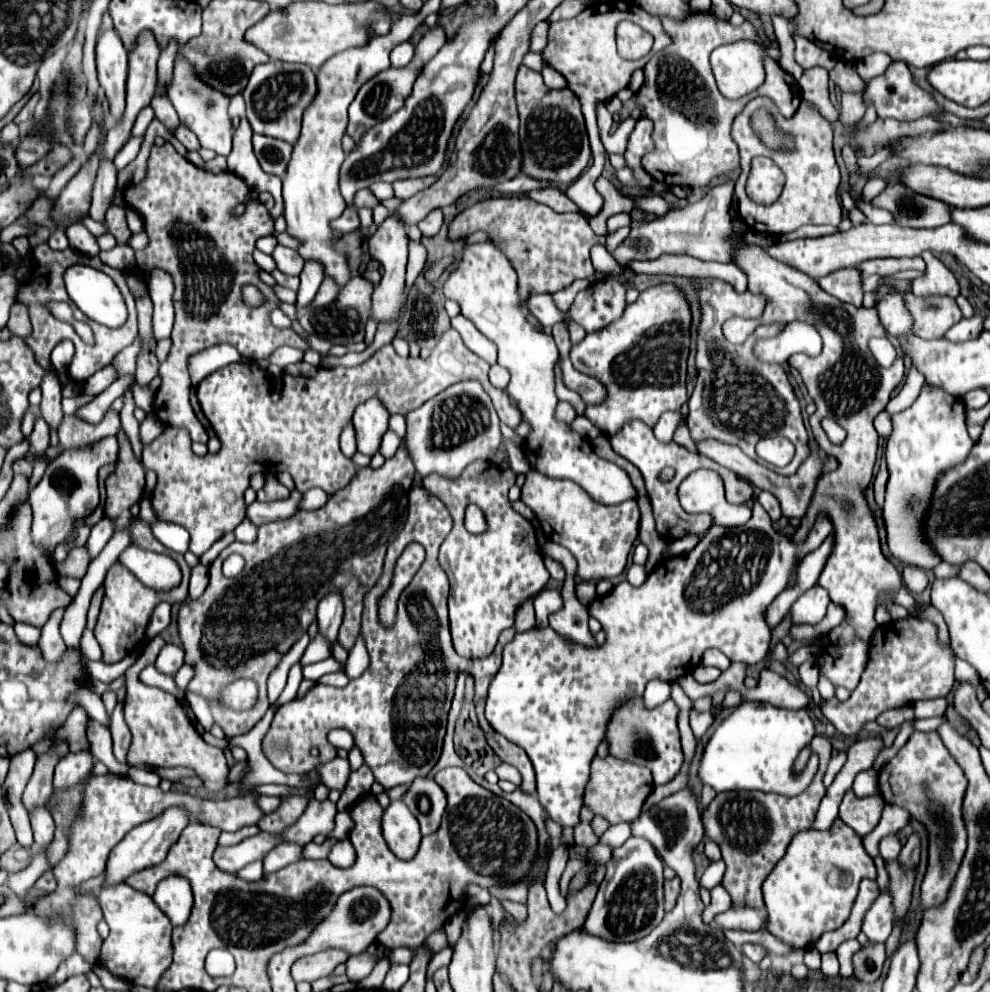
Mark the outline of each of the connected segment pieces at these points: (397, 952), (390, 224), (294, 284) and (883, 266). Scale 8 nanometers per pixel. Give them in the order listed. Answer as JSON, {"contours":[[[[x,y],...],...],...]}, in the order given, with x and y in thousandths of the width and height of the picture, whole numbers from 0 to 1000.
{"contours":[[[[397,957],[397,959],[391,963],[391,967],[393,967],[395,973],[413,971],[413,969],[415,969],[415,961],[413,961],[413,957]]],[[[401,211],[393,215],[393,219],[381,229],[381,233],[373,239],[373,257],[375,261],[381,261],[387,267],[387,281],[381,287],[377,295],[377,320],[381,324],[387,322],[399,322],[403,320],[405,301],[407,301],[407,289],[409,289],[409,267],[411,267],[411,227],[403,221]]],[[[278,271],[274,277],[278,279],[280,287],[284,287],[284,289],[290,289],[290,291],[296,291],[296,293],[300,293],[300,289],[302,289],[302,279],[288,279],[288,277],[286,277],[282,271]]],[[[922,259],[922,261],[878,261],[872,263],[868,267],[864,267],[864,271],[870,275],[870,279],[878,279],[878,277],[900,277],[906,273],[914,273],[914,271],[926,271],[926,273],[934,273],[934,263],[930,259]]]]}

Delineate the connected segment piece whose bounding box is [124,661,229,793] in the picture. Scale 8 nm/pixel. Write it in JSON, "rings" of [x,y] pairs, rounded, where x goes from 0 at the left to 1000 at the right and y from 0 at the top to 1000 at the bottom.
{"rings":[[[142,666],[134,668],[126,676],[126,703],[125,725],[132,737],[132,753],[128,767],[130,769],[144,769],[148,773],[189,773],[195,775],[197,781],[205,787],[205,793],[211,799],[223,799],[229,793],[231,773],[225,761],[225,755],[213,753],[205,747],[199,735],[189,725],[183,709],[173,699],[161,693],[148,693],[140,686],[140,678],[145,674]]]}

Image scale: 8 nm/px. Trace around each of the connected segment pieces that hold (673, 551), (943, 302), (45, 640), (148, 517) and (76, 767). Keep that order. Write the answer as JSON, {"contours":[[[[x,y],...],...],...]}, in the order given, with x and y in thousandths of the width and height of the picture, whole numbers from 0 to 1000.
{"contours":[[[[693,539],[688,543],[682,543],[674,548],[672,556],[678,560],[684,560],[698,555],[706,546],[707,539]]],[[[916,295],[914,305],[924,322],[922,334],[930,342],[951,342],[965,326],[971,324],[971,314],[961,299],[944,297],[932,301]]],[[[58,614],[52,624],[45,628],[45,632],[41,634],[41,644],[39,644],[39,656],[43,660],[45,666],[54,666],[58,668],[64,658],[68,656],[68,650],[60,638],[60,628],[62,628],[62,622],[64,622],[64,616],[66,614]]],[[[144,501],[144,503],[140,505],[140,511],[142,511],[142,515],[140,515],[140,519],[138,519],[136,523],[144,523],[144,525],[148,525],[148,527],[155,527],[157,521],[155,521],[155,513],[153,513],[153,509],[151,509],[151,501]]],[[[90,757],[70,759],[58,769],[54,791],[64,795],[70,791],[78,791],[78,787],[82,787],[82,783],[90,777],[90,771],[94,771],[94,761]]]]}

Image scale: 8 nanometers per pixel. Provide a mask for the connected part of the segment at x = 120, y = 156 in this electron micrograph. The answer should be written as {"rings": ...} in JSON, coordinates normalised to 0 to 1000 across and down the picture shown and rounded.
{"rings":[[[132,138],[132,140],[126,144],[126,150],[124,150],[122,154],[118,154],[118,158],[114,160],[114,166],[116,166],[118,172],[122,172],[124,168],[128,168],[128,164],[132,164],[132,162],[138,158],[140,148],[142,148],[142,142],[144,142],[144,140],[140,140],[140,138]]]}

